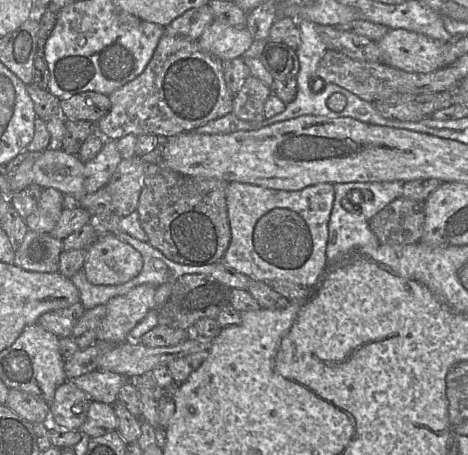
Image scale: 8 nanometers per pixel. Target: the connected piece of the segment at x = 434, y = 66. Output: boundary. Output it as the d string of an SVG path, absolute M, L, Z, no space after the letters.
M392 29L378 44L383 62L406 71L429 73L445 67L446 44L405 29Z

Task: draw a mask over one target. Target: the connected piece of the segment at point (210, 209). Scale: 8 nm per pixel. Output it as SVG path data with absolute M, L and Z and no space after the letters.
M148 164L137 208L148 243L167 259L182 265L206 266L223 259L231 241L226 204L228 184Z

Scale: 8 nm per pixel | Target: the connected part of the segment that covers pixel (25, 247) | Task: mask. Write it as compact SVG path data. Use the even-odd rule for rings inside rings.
M28 229L21 246L15 252L15 264L27 271L57 272L60 255L64 251L62 241L49 233Z

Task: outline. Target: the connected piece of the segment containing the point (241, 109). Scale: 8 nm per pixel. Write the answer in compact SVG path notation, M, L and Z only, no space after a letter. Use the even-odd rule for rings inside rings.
M250 75L234 96L232 113L243 121L262 121L264 104L270 94L270 87Z

